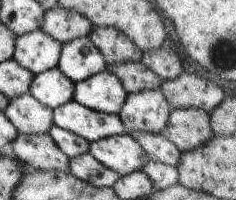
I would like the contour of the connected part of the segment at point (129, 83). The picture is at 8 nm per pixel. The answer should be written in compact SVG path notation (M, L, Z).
M142 60L111 64L107 65L106 69L119 78L128 94L157 90L162 84L162 79L145 67Z

